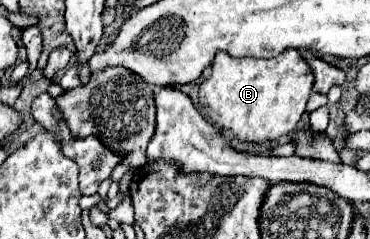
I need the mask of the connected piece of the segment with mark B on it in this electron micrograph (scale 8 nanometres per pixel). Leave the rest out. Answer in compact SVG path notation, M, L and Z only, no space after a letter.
M287 48L287 52L273 58L233 58L227 52L217 52L211 76L199 86L199 102L213 122L219 118L219 126L243 142L277 140L295 132L313 82L311 66L295 48Z

